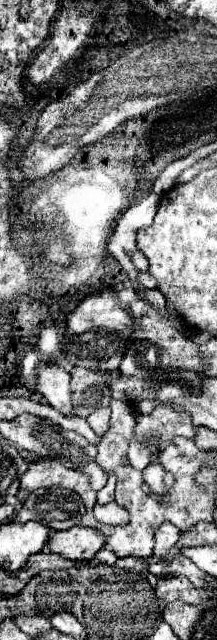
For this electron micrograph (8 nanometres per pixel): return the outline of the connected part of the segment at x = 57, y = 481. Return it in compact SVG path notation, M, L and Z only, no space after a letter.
M50 458L28 462L28 470L20 478L20 488L38 490L38 488L48 488L48 486L64 486L68 490L76 490L80 498L84 500L86 512L88 512L82 516L82 526L96 530L98 522L92 516L92 506L96 504L96 492L90 488L90 482L88 478L84 478L84 474L68 470L60 462L50 460Z

